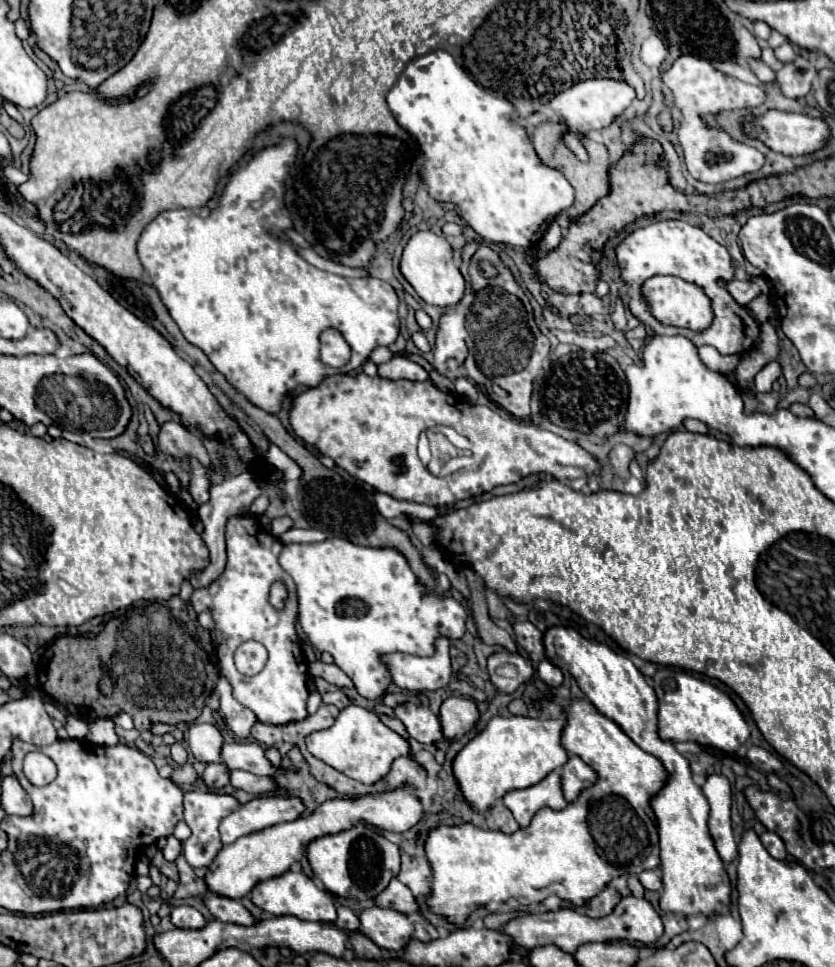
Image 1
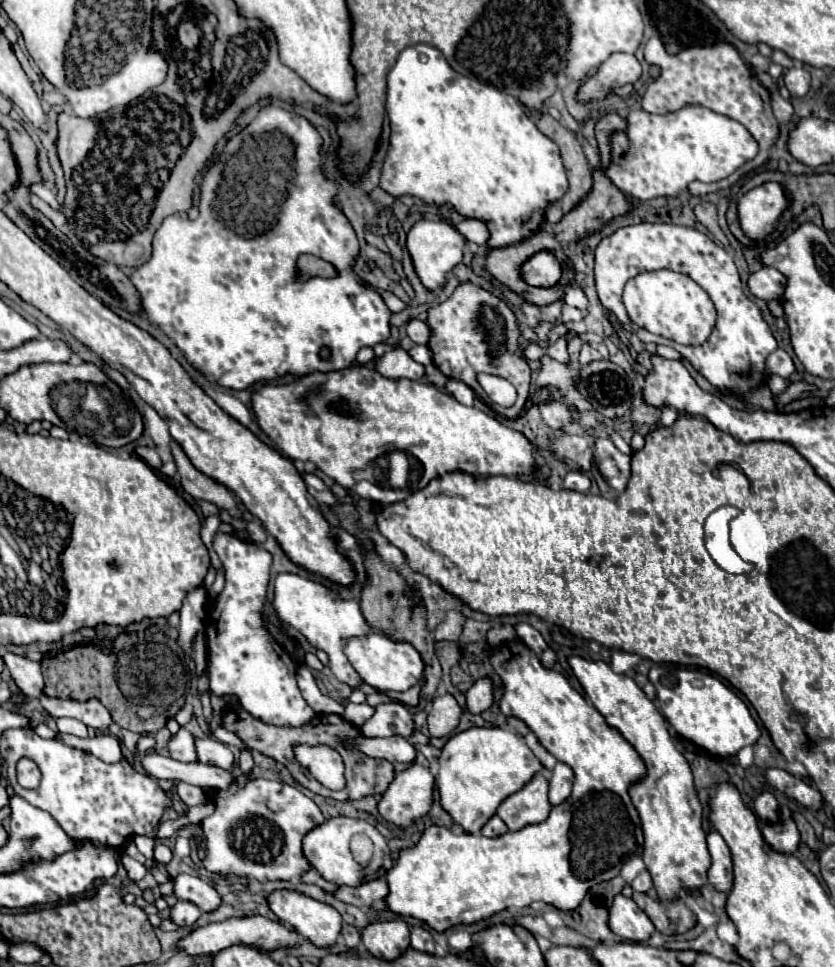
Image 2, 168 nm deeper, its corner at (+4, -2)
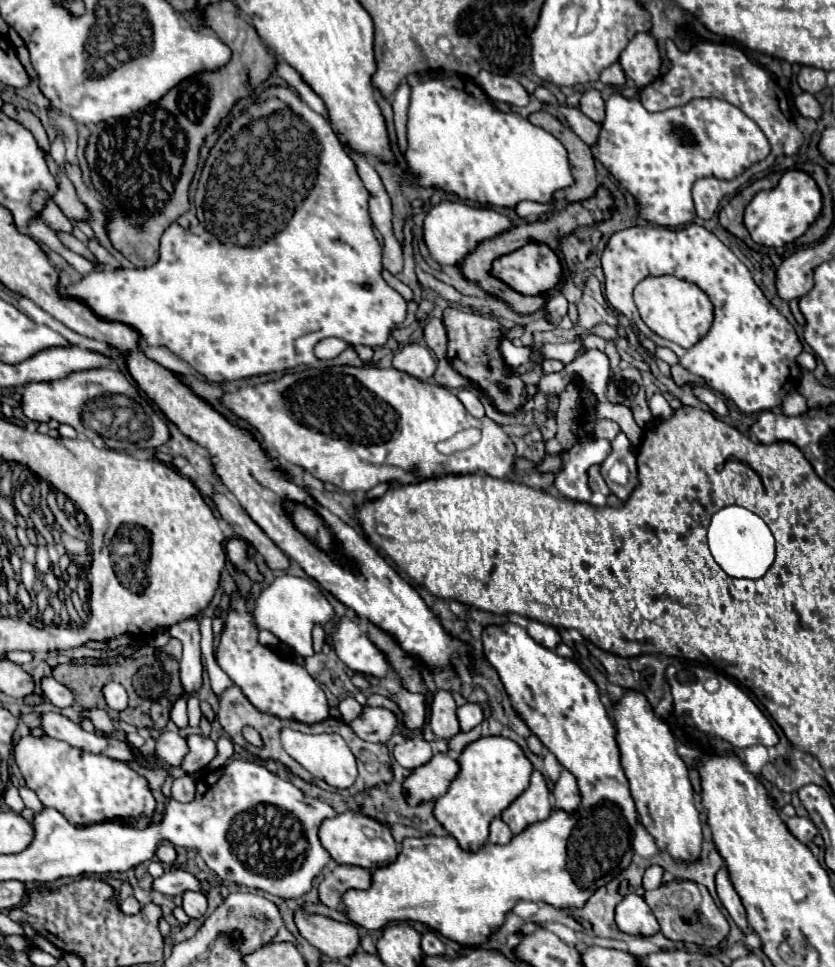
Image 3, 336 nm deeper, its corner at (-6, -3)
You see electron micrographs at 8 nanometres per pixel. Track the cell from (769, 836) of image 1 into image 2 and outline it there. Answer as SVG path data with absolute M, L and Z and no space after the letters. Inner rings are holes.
M784 820L780 824L762 826L762 836L766 844L780 854L794 854L800 844L800 834L794 820Z

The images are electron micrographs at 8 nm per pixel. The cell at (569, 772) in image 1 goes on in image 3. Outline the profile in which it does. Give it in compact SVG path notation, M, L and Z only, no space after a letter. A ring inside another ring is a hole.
M562 769L560 779L554 785L552 793L554 793L556 809L572 813L580 805L580 791L578 791L578 785L576 785L576 777L568 769Z

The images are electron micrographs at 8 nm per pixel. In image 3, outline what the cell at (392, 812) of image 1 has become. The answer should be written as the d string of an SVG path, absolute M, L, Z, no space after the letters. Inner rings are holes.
M436 753L426 765L412 771L412 775L404 781L406 801L410 805L418 805L422 801L438 799L448 791L452 779L458 775L460 765L456 759L446 753Z

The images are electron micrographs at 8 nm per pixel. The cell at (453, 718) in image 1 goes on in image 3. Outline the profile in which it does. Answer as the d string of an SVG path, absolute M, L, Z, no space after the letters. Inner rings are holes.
M438 691L434 695L430 715L432 715L432 731L436 737L450 739L460 731L456 719L456 703L448 691Z

